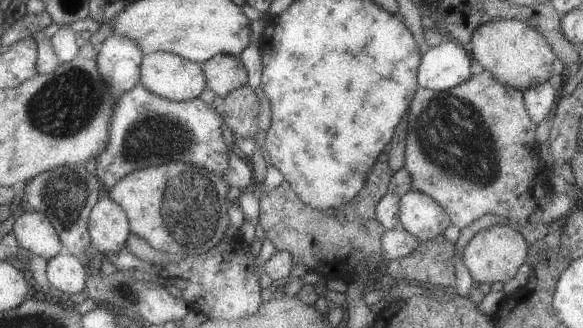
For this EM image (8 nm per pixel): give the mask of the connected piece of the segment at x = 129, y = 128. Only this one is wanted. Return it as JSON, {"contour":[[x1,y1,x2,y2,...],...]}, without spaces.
{"contour":[[138,84,125,97,119,99,118,115,111,119,109,124,109,138,105,150,96,158,97,168,94,175,103,186,111,189,125,174,130,174,141,168,160,166,167,162,185,162,203,166,205,170,211,170,213,174,221,175,228,166,228,146,221,136,221,114,212,106,209,107,199,98,187,100,187,102,173,102,159,98,145,90]]}

